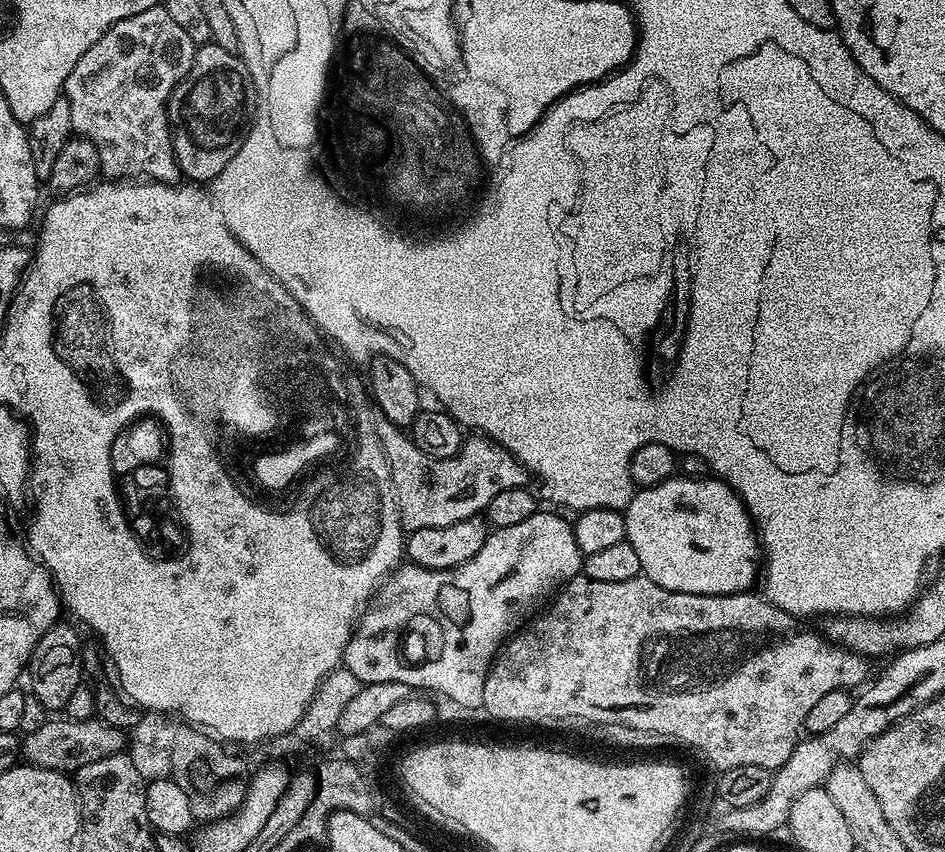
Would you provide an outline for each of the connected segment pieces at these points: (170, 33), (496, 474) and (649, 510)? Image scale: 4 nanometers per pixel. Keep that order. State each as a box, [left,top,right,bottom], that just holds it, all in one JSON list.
[[62,6,197,184],[379,422,530,532],[623,474,762,596]]

